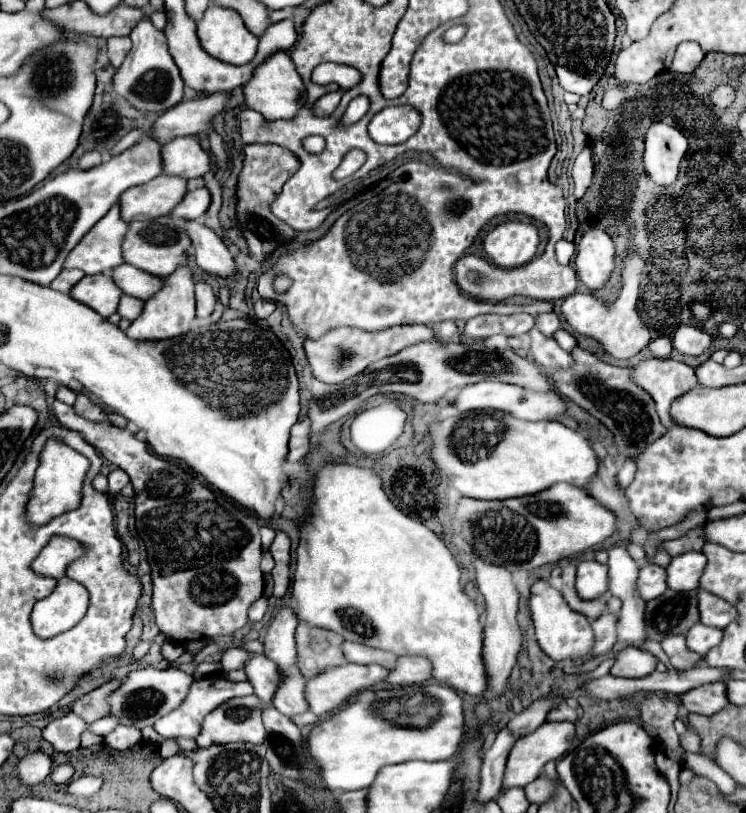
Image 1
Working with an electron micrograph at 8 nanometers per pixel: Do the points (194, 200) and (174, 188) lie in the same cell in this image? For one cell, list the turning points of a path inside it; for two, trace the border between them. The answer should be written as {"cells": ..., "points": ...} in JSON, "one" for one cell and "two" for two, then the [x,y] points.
{"cells":"two","points":[[170,216],[174,208],[179,206],[179,203],[182,203],[183,197],[185,197],[190,189]]}

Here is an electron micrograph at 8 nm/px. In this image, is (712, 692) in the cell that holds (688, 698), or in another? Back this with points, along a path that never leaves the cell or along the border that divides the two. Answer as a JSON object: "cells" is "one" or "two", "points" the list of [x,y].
{"cells":"one","points":[[700,696]]}

